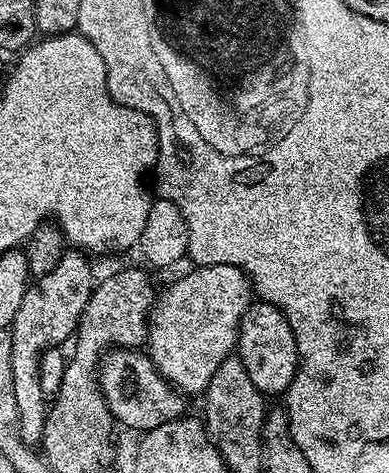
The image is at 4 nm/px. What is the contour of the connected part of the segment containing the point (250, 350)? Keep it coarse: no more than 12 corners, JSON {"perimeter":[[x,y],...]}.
{"perimeter":[[251,302],[236,355],[266,397],[298,372],[296,337],[280,309]]}

